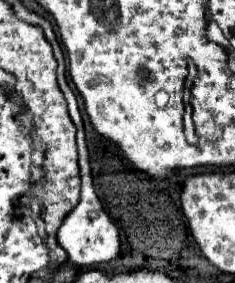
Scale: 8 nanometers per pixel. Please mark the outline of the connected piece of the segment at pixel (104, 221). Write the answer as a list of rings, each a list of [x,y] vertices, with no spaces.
[[[40,16],[40,20],[32,20],[32,24],[40,24],[46,32],[46,38],[48,42],[52,44],[54,48],[54,58],[58,60],[58,84],[60,84],[60,90],[64,92],[66,96],[66,102],[68,102],[68,110],[70,110],[70,118],[72,122],[76,124],[78,128],[78,134],[76,134],[76,142],[78,142],[78,154],[80,154],[80,176],[82,176],[82,192],[80,192],[80,204],[74,208],[74,212],[70,212],[64,220],[64,224],[60,226],[58,230],[58,242],[60,246],[68,252],[70,256],[70,262],[78,264],[78,266],[94,266],[94,264],[104,264],[104,262],[110,262],[114,258],[120,256],[120,230],[116,226],[116,222],[110,218],[110,214],[102,208],[98,196],[96,196],[96,190],[94,190],[94,180],[92,180],[92,170],[90,170],[90,154],[88,154],[88,146],[86,146],[86,136],[84,136],[84,122],[82,122],[82,116],[80,116],[80,110],[78,110],[78,100],[72,92],[72,88],[68,86],[66,80],[66,63],[64,54],[62,54],[62,48],[56,40],[56,34],[52,30],[52,24]]]

